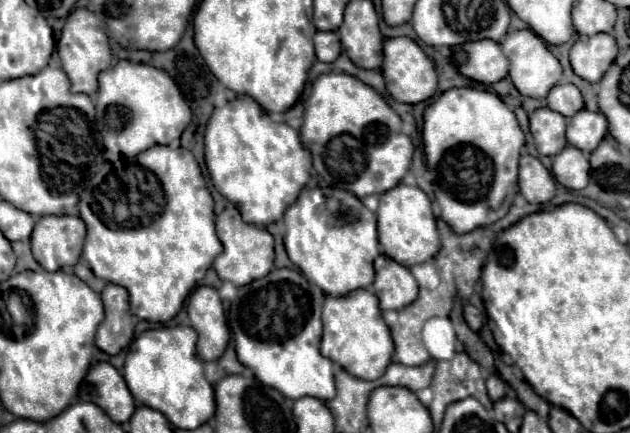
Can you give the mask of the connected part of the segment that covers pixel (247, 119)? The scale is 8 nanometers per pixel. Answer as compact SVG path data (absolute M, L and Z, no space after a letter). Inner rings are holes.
M249 95L237 97L213 111L205 131L205 163L215 189L227 197L239 209L243 221L251 225L269 225L283 219L285 209L295 203L295 197L299 197L301 189L309 181L311 171L311 155L301 145L299 133L287 123L273 121Z

